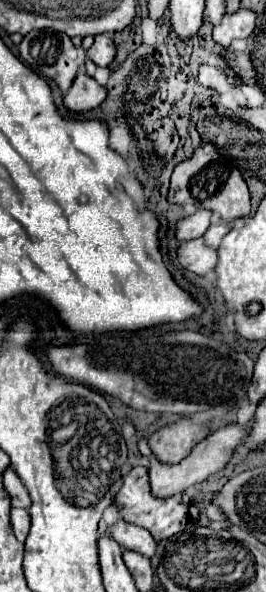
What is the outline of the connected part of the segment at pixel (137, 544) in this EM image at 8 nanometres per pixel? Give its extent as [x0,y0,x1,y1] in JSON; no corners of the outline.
[109,519,157,557]

